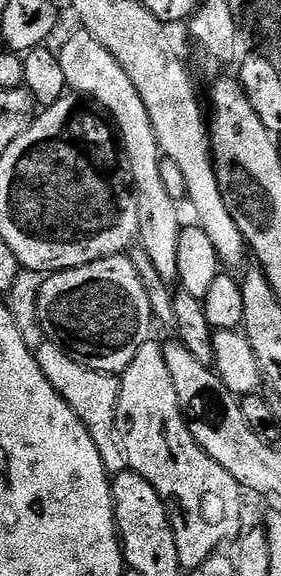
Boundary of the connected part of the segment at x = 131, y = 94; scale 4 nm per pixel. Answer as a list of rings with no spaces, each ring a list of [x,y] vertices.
[[[77,30],[72,37],[64,44],[64,49],[59,49],[60,65],[62,72],[66,74],[66,80],[73,93],[79,94],[93,102],[95,102],[103,111],[107,112],[117,133],[118,139],[123,147],[124,156],[127,157],[132,167],[132,182],[136,190],[137,196],[140,197],[140,236],[144,240],[144,252],[148,255],[148,260],[152,263],[152,268],[164,280],[172,280],[179,277],[182,272],[182,266],[174,266],[172,258],[168,256],[170,248],[179,248],[179,242],[170,240],[174,234],[180,234],[181,226],[174,226],[168,214],[168,206],[166,200],[160,196],[162,188],[160,183],[166,179],[164,168],[160,165],[162,162],[162,152],[154,152],[154,148],[150,146],[148,134],[154,134],[154,126],[150,122],[150,114],[146,110],[146,102],[142,100],[134,82],[130,80],[130,74],[122,68],[119,62],[114,58],[114,54],[110,54],[110,50],[106,50],[106,46],[102,46],[102,42],[98,42],[91,36],[89,32]]]

